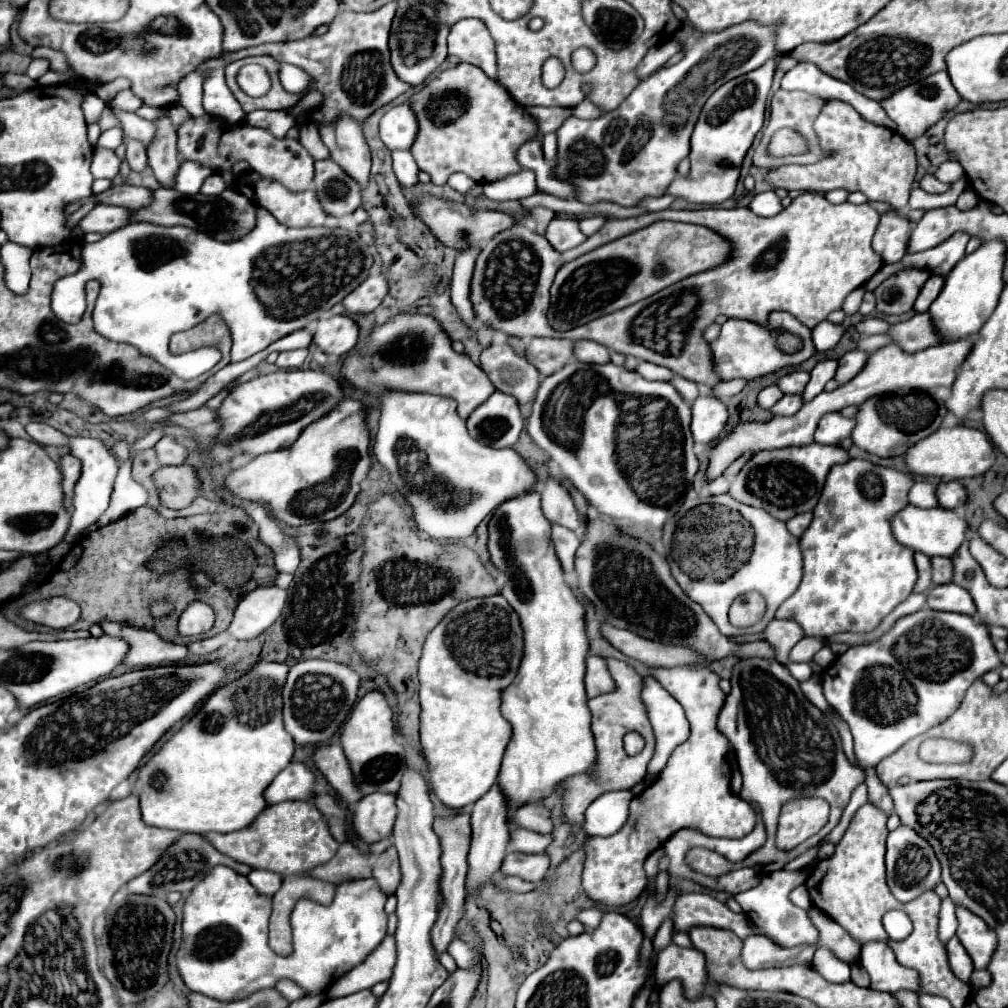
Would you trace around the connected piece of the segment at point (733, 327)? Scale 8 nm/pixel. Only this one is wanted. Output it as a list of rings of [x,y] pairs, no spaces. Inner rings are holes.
[[[785,311],[769,313],[769,319],[767,319],[765,325],[759,325],[759,323],[747,321],[747,319],[729,319],[727,323],[723,323],[721,335],[719,335],[717,341],[711,343],[711,349],[713,349],[717,373],[723,377],[723,381],[729,381],[729,379],[735,379],[735,377],[757,379],[757,377],[763,377],[767,373],[777,371],[781,367],[799,365],[815,353],[815,347],[813,347],[813,341],[811,341],[811,329],[805,327],[801,321],[797,321],[791,313],[785,313]],[[775,331],[785,331],[785,333],[797,335],[801,339],[803,347],[799,351],[795,351],[793,355],[783,353],[777,347]]]

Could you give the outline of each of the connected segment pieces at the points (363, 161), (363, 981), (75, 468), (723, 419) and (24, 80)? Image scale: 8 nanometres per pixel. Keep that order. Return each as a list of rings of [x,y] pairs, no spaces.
[[[339,115],[333,123],[321,123],[319,131],[323,143],[331,151],[331,159],[339,163],[345,173],[351,173],[361,187],[367,187],[371,153],[361,125],[349,115]]]
[[[387,935],[381,945],[357,967],[347,971],[339,981],[331,985],[327,991],[329,997],[345,997],[363,989],[371,989],[375,983],[389,981],[393,975],[393,965],[397,959],[395,937]]]
[[[65,455],[61,461],[61,473],[63,473],[63,481],[61,481],[61,485],[63,485],[63,507],[67,509],[67,511],[71,511],[71,501],[73,501],[73,487],[75,487],[75,483],[79,481],[79,475],[81,475],[81,461],[77,459],[77,457],[73,457],[73,455]]]
[[[705,393],[693,401],[693,421],[691,433],[695,443],[711,443],[715,441],[727,423],[727,405],[719,397]]]
[[[5,73],[5,75],[3,75],[3,79],[5,79],[5,85],[7,85],[7,87],[13,87],[13,89],[17,89],[17,91],[27,91],[27,89],[37,87],[37,81],[29,79],[27,75],[13,75],[13,73]]]

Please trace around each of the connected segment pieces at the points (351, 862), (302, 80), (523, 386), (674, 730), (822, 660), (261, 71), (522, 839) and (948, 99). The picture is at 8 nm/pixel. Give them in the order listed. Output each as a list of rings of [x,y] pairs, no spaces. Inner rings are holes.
[[[343,843],[339,847],[339,853],[331,859],[331,863],[315,869],[315,877],[331,883],[367,879],[371,877],[371,863],[369,863],[369,857],[361,853],[355,845]]]
[[[281,63],[281,83],[283,83],[285,91],[295,93],[295,95],[299,95],[299,93],[303,95],[307,91],[309,83],[311,83],[311,77],[303,69],[299,69],[295,65]]]
[[[491,343],[481,353],[481,369],[487,373],[497,391],[513,395],[519,405],[533,399],[539,387],[539,371],[509,345]]]
[[[653,677],[645,679],[643,703],[649,709],[649,719],[655,733],[655,755],[649,761],[649,773],[661,773],[671,751],[687,741],[689,721],[683,713],[683,707],[673,695],[669,695]]]
[[[827,645],[813,657],[813,663],[817,663],[821,669],[827,669],[833,661],[835,661],[835,655],[833,655],[833,651]]]
[[[245,65],[239,73],[237,73],[237,83],[245,93],[259,93],[265,95],[267,85],[263,83],[271,83],[269,71],[261,65]]]
[[[513,829],[511,831],[511,843],[515,851],[523,851],[523,853],[543,853],[549,845],[551,845],[553,837],[551,835],[541,835],[529,829]]]
[[[939,71],[935,75],[925,77],[919,83],[913,83],[913,85],[907,85],[907,87],[895,91],[887,99],[881,99],[879,105],[899,125],[897,133],[903,135],[903,139],[907,139],[907,141],[913,141],[913,139],[925,135],[925,131],[929,127],[933,127],[959,101],[961,101],[961,97],[959,97],[959,93],[955,93],[955,89],[951,89],[951,81],[947,81],[947,73],[945,71]]]

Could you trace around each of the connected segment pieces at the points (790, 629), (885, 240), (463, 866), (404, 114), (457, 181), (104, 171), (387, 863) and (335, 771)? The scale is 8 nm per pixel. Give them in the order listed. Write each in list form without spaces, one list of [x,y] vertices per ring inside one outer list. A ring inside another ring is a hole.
[[[773,619],[765,629],[765,639],[775,647],[777,661],[781,665],[789,665],[789,651],[791,647],[805,637],[805,631],[795,621],[779,621]]]
[[[887,211],[881,215],[877,233],[873,237],[873,249],[881,255],[883,263],[897,263],[905,255],[907,233],[911,231],[911,223],[901,217],[897,211]]]
[[[455,815],[451,819],[435,819],[435,831],[443,841],[443,881],[441,881],[441,895],[443,895],[443,909],[439,909],[439,919],[433,927],[433,945],[437,953],[447,951],[449,943],[455,937],[455,927],[463,917],[463,901],[465,901],[465,877],[467,877],[467,851],[471,841],[471,827],[469,815]]]
[[[407,103],[391,107],[381,119],[381,141],[387,149],[411,149],[415,133],[415,113]]]
[[[453,173],[451,177],[449,177],[449,185],[455,189],[455,191],[459,191],[459,193],[467,193],[471,187],[475,187],[477,183],[475,181],[471,181],[471,177],[467,177],[465,173]]]
[[[95,149],[93,153],[93,163],[91,163],[91,173],[95,179],[113,179],[119,173],[121,159],[109,151],[109,149]]]
[[[389,847],[383,855],[377,857],[377,861],[373,863],[373,877],[379,883],[379,887],[385,889],[387,895],[395,893],[395,889],[399,887],[399,881],[401,881],[399,859],[397,859],[395,847]]]
[[[321,745],[315,749],[315,765],[333,785],[333,789],[343,797],[345,803],[355,805],[363,793],[353,779],[353,771],[349,761],[341,749],[341,745]]]

